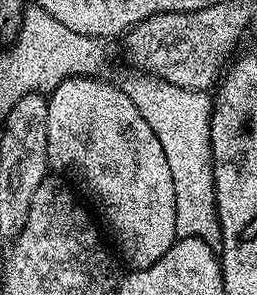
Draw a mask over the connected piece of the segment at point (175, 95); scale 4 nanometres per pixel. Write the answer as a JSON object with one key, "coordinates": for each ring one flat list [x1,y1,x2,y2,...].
{"coordinates":[[130,72,120,88,136,104,140,116,148,120,148,128,156,132,156,140,160,140,160,148,164,148,164,160,168,160,168,169,172,171,172,188,176,188,176,232,178,238,203,238,205,242,214,244,220,239,218,209,214,195,214,165,212,164,212,144,210,143,210,111,212,98,207,91,180,88,176,84,168,84,168,80,159,78,157,74]]}

